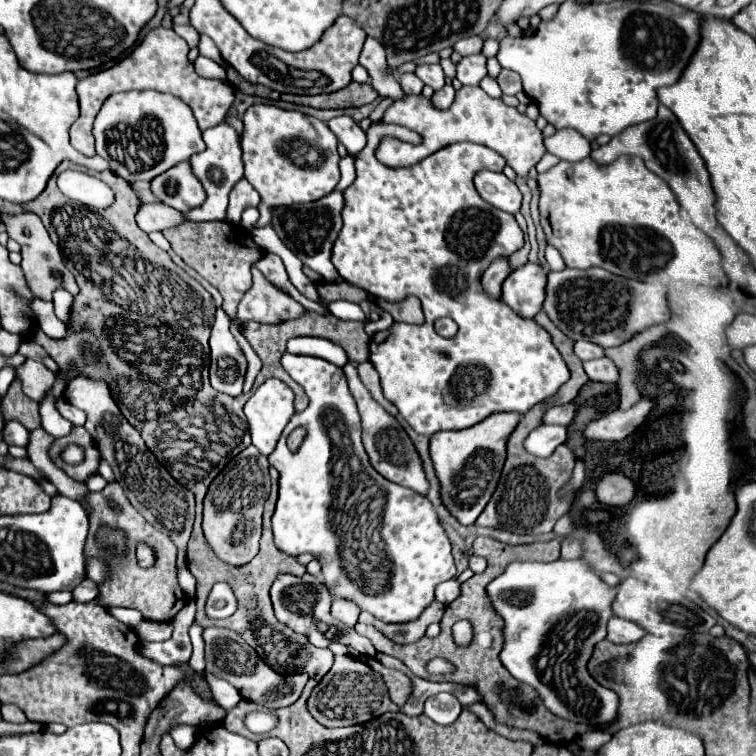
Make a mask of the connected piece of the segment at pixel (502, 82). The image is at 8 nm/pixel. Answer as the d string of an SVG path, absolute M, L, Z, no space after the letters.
M503 70L497 77L497 82L503 94L514 96L518 92L523 91L521 78L516 72Z

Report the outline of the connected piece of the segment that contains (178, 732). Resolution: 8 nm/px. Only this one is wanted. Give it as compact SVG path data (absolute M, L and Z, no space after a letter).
M175 726L175 728L171 730L171 736L173 736L175 744L179 744L181 750L187 750L187 748L191 748L191 744L195 742L197 730L195 730L195 726Z

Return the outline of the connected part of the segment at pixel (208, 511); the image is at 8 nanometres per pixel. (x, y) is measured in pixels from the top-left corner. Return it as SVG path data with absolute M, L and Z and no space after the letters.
M249 446L237 454L209 486L203 508L205 540L215 556L231 566L243 566L259 552L265 482L269 490L269 462L255 446Z

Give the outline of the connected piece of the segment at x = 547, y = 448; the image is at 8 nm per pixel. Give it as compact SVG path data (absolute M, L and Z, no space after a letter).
M539 426L527 436L525 450L531 452L533 456L547 458L555 452L559 444L565 442L565 436L567 436L565 426Z

